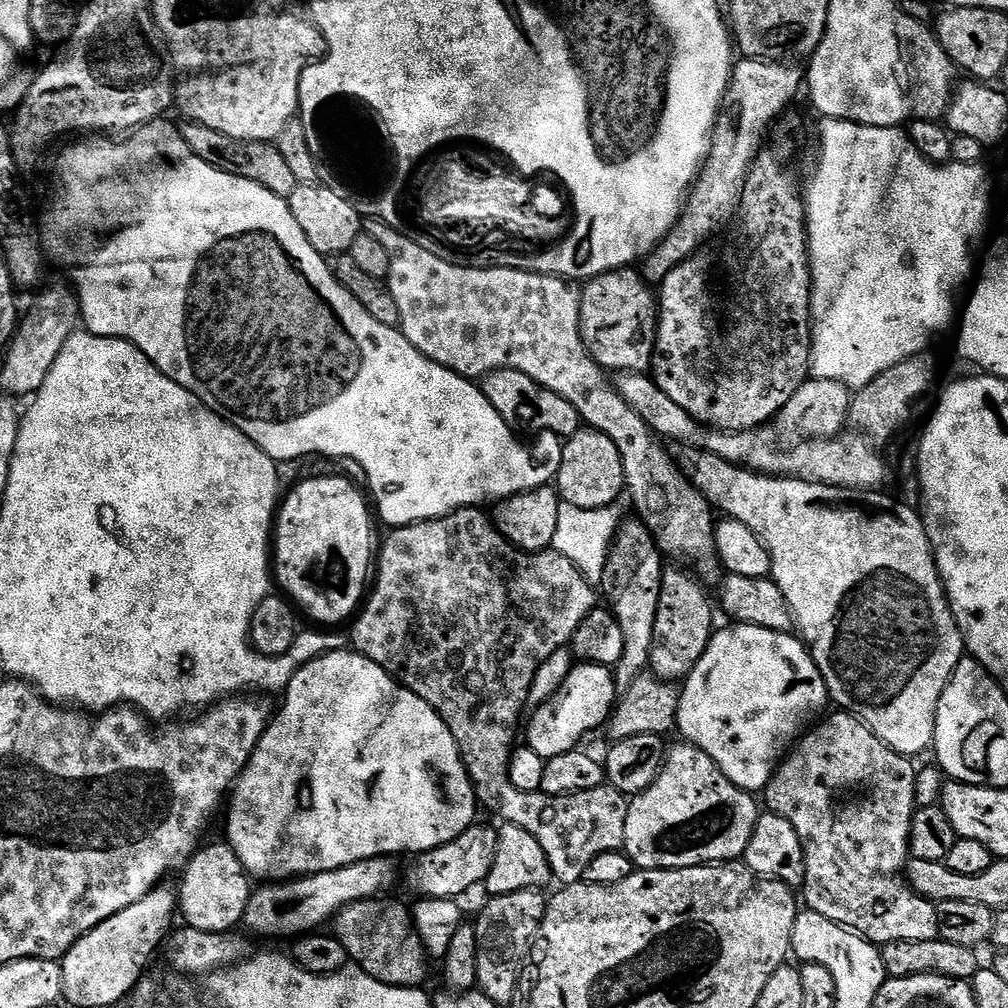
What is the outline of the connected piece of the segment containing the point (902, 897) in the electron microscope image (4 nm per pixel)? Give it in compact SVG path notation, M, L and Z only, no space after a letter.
M836 710L817 728L811 728L795 741L794 747L777 764L768 784L762 789L762 800L764 796L768 803L767 811L786 818L802 842L802 895L808 903L805 905L877 946L895 940L937 939L940 927L936 904L928 897L920 896L901 875L910 859L908 835L912 813L918 807L913 761L889 748L868 729L864 721L843 710Z

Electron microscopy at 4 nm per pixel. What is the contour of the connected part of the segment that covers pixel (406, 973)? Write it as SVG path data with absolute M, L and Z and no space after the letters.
M358 900L346 904L334 917L334 935L346 950L349 961L366 974L399 988L411 988L424 976L426 953L421 945L407 907L392 900Z

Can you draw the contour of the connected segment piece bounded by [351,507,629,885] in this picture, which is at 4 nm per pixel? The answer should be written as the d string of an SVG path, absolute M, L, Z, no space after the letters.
M475 507L462 508L452 512L448 516L440 516L436 520L420 520L417 524L408 524L405 528L392 528L389 536L385 538L384 545L378 548L378 567L374 572L374 583L355 617L356 625L352 628L351 647L357 652L361 652L366 658L378 662L385 670L396 677L405 688L410 689L418 698L422 698L429 706L437 712L446 722L450 734L454 734L454 742L458 746L460 756L464 759L464 765L468 771L468 776L472 780L472 788L476 792L476 799L481 805L484 804L490 811L496 812L500 808L500 820L522 826L526 834L534 834L534 839L538 846L542 846L542 854L546 854L546 862L550 866L553 877L561 885L579 884L584 880L584 871L590 866L593 857L602 852L614 852L623 849L624 831L626 830L626 814L628 813L629 801L625 793L619 792L611 784L605 782L590 788L582 788L579 792L571 792L565 796L551 796L545 792L523 792L514 786L508 777L508 758L510 747L508 748L508 735L512 732L512 727L516 724L516 719L520 716L524 704L528 700L528 688L532 684L532 679L536 673L536 668L540 664L541 658L549 656L558 648L563 648L572 639L573 633L580 625L580 621L597 607L598 592L593 585L562 554L555 550L545 550L542 552L522 552L511 544L506 537L501 536L496 531L495 523L483 516L483 511Z

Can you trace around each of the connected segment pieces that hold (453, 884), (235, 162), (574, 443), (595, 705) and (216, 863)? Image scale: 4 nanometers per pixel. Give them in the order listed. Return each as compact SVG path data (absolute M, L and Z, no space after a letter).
M470 827L450 842L413 855L408 864L408 884L420 898L460 898L463 892L470 891L475 884L483 885L492 865L495 844L496 832L493 829Z
M184 118L184 121L179 121L178 127L186 146L190 146L190 150L194 150L194 154L198 154L198 158L202 158L204 162L210 162L216 168L223 169L224 172L250 178L258 182L263 188L285 198L296 189L298 182L294 178L294 173L290 171L289 164L282 158L282 153L276 149L275 143L267 140L230 138L218 130L210 130L210 126L199 124L191 118Z
M581 426L573 436L563 441L563 446L562 462L554 481L563 503L579 508L604 508L625 491L622 454L618 454L618 446L610 442L606 433Z
M591 662L577 663L568 671L568 677L562 682L560 689L543 701L540 708L532 716L528 724L527 747L542 757L557 756L563 752L573 751L576 744L587 732L592 732L600 723L609 719L610 713L618 699L618 688L612 682L607 667Z
M220 842L220 844L208 844L205 846L205 848L203 845L197 847L196 851L188 857L186 863L183 865L183 868L184 873L182 873L180 876L180 888L178 887L178 912L181 917L184 915L183 923L187 925L187 927L197 928L198 930L206 930L207 932L231 933L233 929L235 929L232 927L234 927L235 924L239 925L241 923L244 907L248 904L248 899L250 899L252 896L253 890L253 885L251 883L248 884L248 880L250 881L250 874L242 866L240 859L238 858L238 854L234 854L234 850L227 842Z

